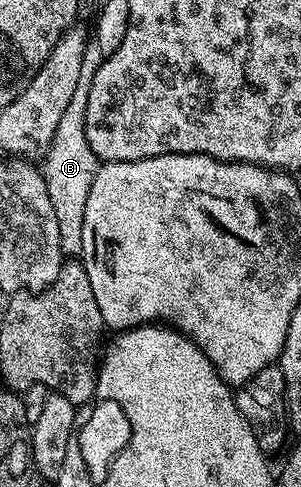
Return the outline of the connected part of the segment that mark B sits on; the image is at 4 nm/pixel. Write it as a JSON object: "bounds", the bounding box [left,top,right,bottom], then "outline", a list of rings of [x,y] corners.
{"bounds":[43,46,102,258],"outline":[[[95,46],[85,49],[83,70],[75,86],[75,98],[71,98],[71,106],[63,110],[59,130],[55,130],[55,138],[51,142],[49,153],[43,157],[47,194],[51,194],[51,206],[55,210],[55,218],[59,218],[61,250],[69,258],[77,258],[81,255],[83,210],[87,210],[87,194],[91,194],[91,182],[95,182],[95,174],[99,167],[97,156],[87,142],[85,119],[87,118],[87,94],[91,94],[91,78],[95,78],[95,70],[99,70],[102,59],[100,50]]]}

